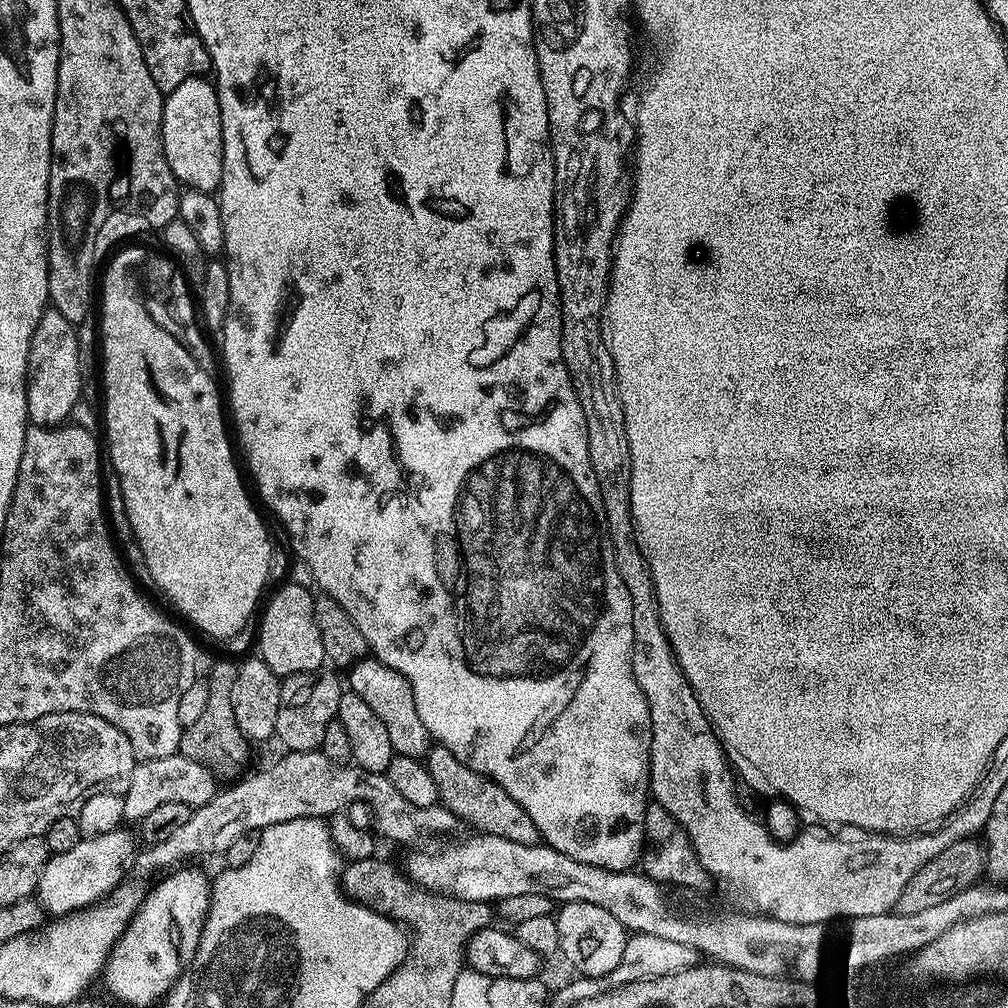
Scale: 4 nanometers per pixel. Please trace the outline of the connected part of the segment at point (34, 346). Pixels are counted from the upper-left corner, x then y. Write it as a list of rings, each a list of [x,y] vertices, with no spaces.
[[[46,310],[30,338],[28,355],[28,418],[33,425],[42,428],[60,426],[70,417],[76,404],[81,403],[80,396],[80,340],[76,337],[77,325],[66,322],[62,314],[55,310]]]

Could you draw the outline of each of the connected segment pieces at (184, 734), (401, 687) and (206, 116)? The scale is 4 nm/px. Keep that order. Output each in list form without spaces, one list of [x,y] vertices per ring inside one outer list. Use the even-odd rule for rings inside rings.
[[[220,660],[212,668],[212,673],[206,676],[210,698],[206,698],[206,710],[194,722],[194,726],[183,729],[180,733],[179,755],[198,762],[203,768],[208,769],[213,777],[224,782],[232,782],[243,777],[249,771],[248,759],[252,752],[250,741],[242,734],[238,722],[234,718],[232,705],[232,687],[236,677],[237,665],[228,660]]]
[[[365,658],[353,664],[346,672],[347,687],[378,714],[378,718],[386,726],[386,734],[390,734],[390,746],[393,753],[406,758],[423,761],[428,751],[434,746],[432,735],[422,723],[418,715],[418,706],[414,706],[414,694],[410,682],[398,670],[386,666],[381,660]]]
[[[192,76],[178,90],[164,98],[162,130],[164,157],[177,181],[185,189],[193,188],[215,193],[224,173],[224,147],[222,146],[222,114],[216,85],[204,76]]]

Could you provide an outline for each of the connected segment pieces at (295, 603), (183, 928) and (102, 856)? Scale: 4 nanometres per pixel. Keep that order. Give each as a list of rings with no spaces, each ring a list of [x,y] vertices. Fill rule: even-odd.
[[[285,582],[272,597],[267,597],[263,605],[264,617],[260,620],[260,636],[258,632],[258,644],[260,650],[258,656],[263,659],[274,674],[281,678],[302,674],[303,672],[318,672],[325,667],[324,651],[322,650],[322,634],[318,634],[318,622],[314,622],[314,596],[311,591],[297,584]]]
[[[196,868],[182,872],[169,871],[164,881],[153,892],[149,891],[140,902],[140,907],[132,916],[128,929],[116,939],[116,945],[108,955],[102,980],[108,983],[108,988],[124,1004],[144,1006],[152,1001],[156,995],[159,997],[182,972],[186,961],[196,951],[199,945],[200,933],[206,918],[206,905],[210,899],[210,880],[204,877]]]
[[[123,830],[97,836],[85,836],[66,854],[51,853],[42,870],[38,899],[49,917],[59,918],[103,899],[119,884],[125,883],[128,867],[133,867],[138,855],[138,840]]]

